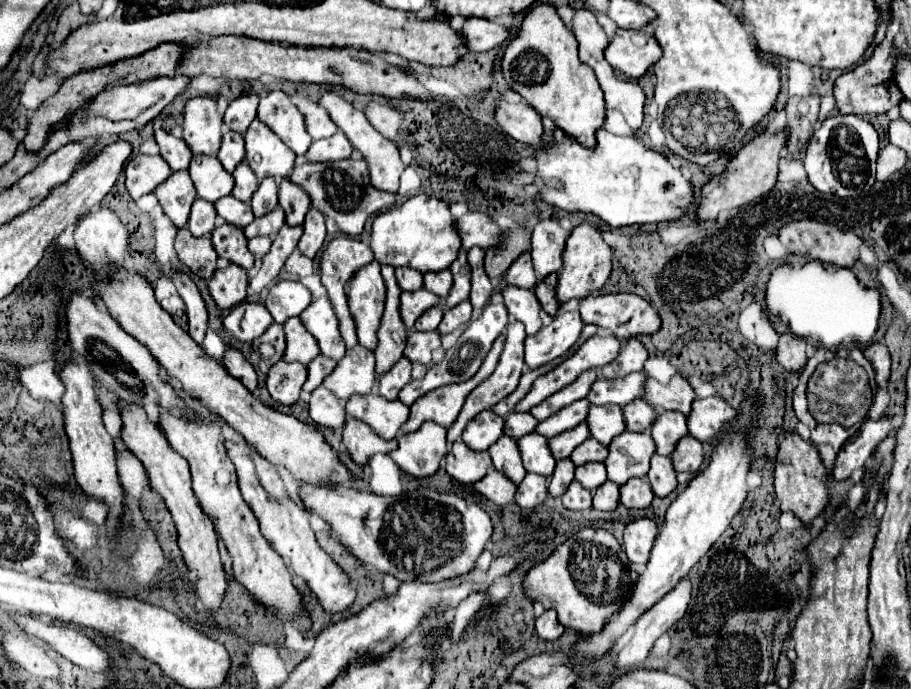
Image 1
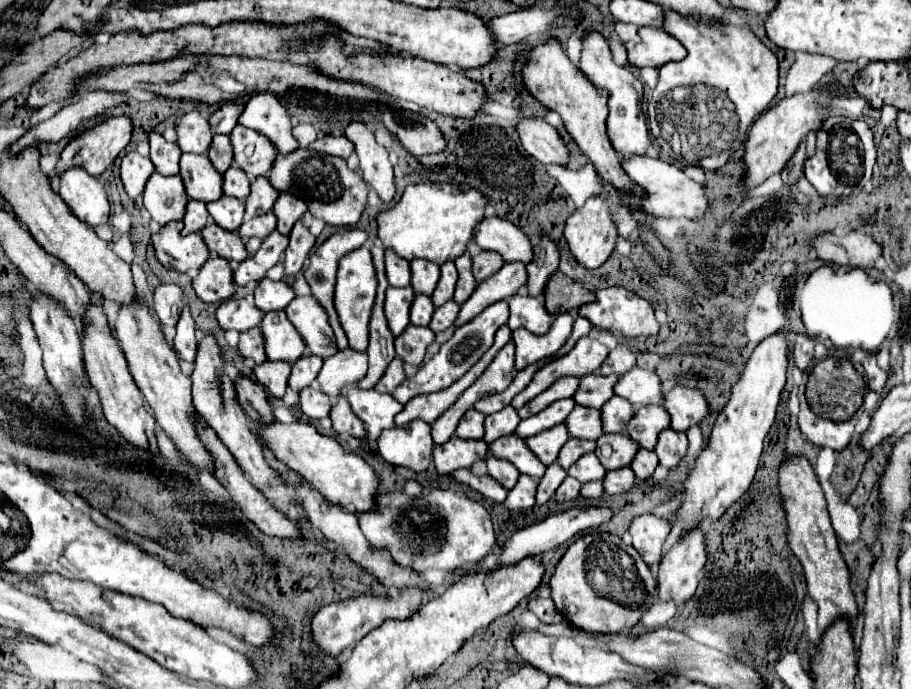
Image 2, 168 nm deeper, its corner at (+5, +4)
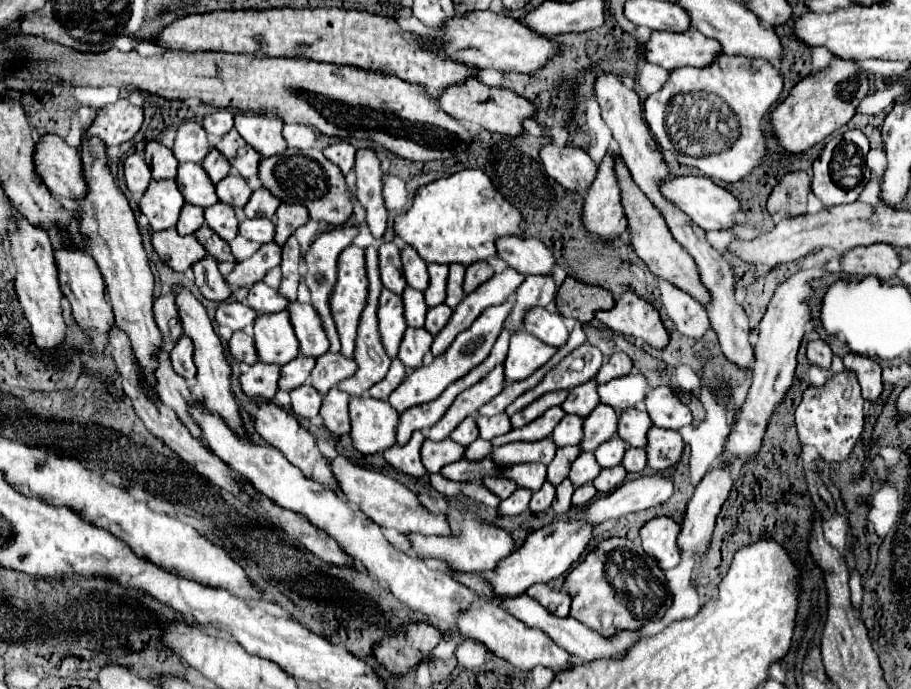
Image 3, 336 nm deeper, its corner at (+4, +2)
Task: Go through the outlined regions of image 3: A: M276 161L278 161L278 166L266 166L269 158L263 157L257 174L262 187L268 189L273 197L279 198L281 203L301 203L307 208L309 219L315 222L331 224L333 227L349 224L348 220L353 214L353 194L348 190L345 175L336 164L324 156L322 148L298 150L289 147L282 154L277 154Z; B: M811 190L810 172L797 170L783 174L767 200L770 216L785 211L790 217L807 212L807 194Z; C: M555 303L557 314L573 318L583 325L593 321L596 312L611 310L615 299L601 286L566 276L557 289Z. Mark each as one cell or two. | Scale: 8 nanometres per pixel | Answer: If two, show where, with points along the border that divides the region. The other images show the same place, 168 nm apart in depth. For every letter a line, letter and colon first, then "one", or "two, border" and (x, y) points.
A: one
B: one
C: one

